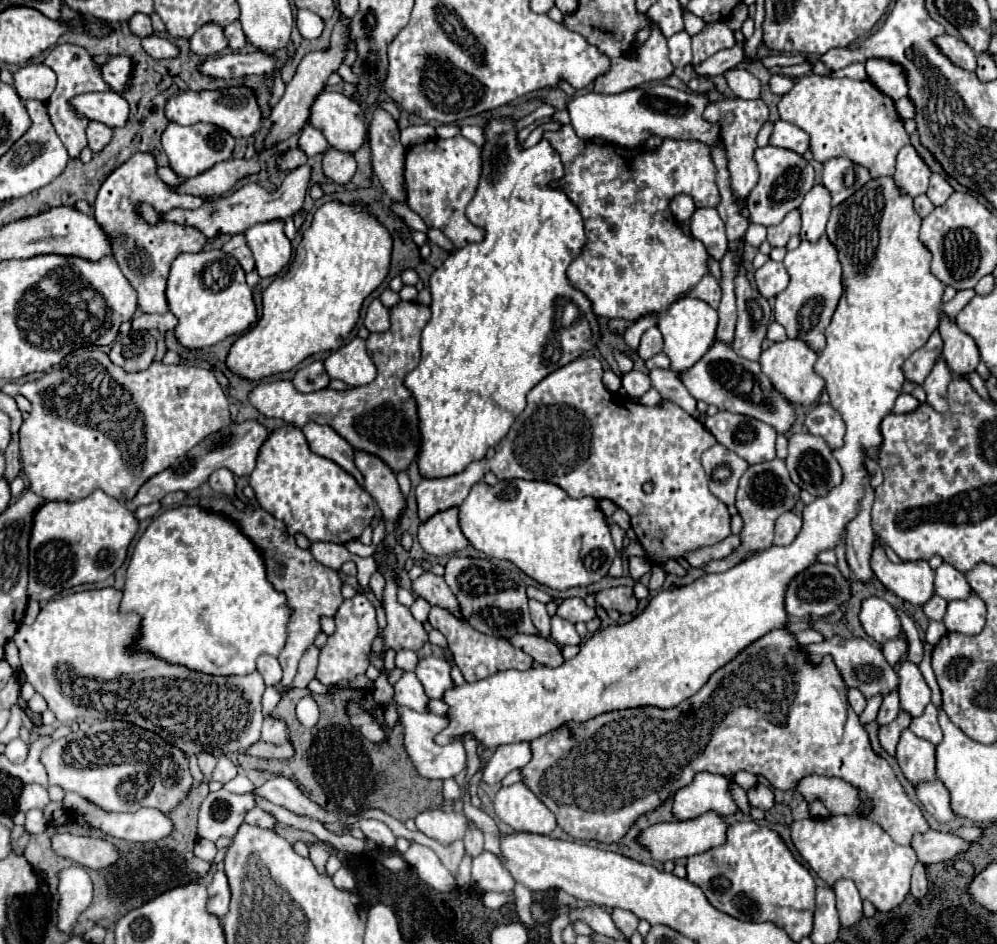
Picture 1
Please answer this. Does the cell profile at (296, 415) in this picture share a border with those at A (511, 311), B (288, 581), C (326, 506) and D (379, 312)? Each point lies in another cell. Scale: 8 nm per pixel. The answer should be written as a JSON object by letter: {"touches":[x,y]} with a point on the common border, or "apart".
{"A":{"touches":[410,390]},"B":"apart","C":{"touches":[292,425]},"D":{"touches":[389,323]}}

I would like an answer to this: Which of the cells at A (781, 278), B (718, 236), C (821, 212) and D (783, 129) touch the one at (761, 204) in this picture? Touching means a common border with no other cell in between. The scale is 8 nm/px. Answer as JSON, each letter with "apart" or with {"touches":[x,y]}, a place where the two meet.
{"A":"apart","B":"apart","C":{"touches":[804,195]},"D":{"touches":[786,148]}}

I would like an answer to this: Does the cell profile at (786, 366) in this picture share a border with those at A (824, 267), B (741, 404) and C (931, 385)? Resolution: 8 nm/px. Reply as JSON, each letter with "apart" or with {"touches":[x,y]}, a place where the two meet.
{"A":{"touches":[805,343]},"B":{"touches":[774,385]},"C":"apart"}

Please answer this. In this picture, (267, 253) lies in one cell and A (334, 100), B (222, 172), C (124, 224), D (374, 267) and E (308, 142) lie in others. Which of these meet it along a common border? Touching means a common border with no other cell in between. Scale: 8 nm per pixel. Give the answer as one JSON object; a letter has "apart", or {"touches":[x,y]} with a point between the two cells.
{"A":"apart","B":"apart","C":"apart","D":{"touches":[289,263]},"E":"apart"}

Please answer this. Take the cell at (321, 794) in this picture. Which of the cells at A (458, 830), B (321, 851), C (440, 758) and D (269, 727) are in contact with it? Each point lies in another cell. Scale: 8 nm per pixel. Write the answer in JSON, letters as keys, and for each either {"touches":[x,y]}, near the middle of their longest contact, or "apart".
{"A":{"touches":[429,809]},"B":"apart","C":{"touches":[409,756]},"D":{"touches":[285,723]}}

